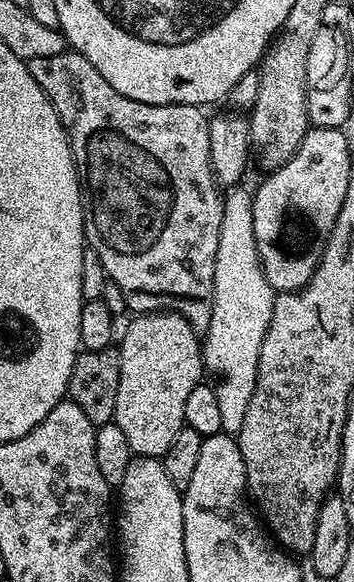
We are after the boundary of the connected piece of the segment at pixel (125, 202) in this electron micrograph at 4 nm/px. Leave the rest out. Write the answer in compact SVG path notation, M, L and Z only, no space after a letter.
M65 49L62 53L54 53L54 57L34 57L27 60L30 73L38 85L46 93L46 97L54 105L54 109L60 115L62 125L68 134L68 140L72 146L72 155L76 159L76 175L80 178L80 189L84 201L84 238L87 246L94 253L98 253L98 261L106 269L109 280L121 291L128 295L128 303L136 313L151 313L154 311L167 311L169 309L178 312L188 320L197 333L208 330L210 325L210 313L212 312L212 286L214 285L214 261L218 257L218 232L222 230L222 209L224 200L221 188L216 182L212 171L210 159L210 134L208 128L209 116L199 107L190 105L146 105L142 101L134 101L130 97L122 97L86 57L82 57L77 51Z

